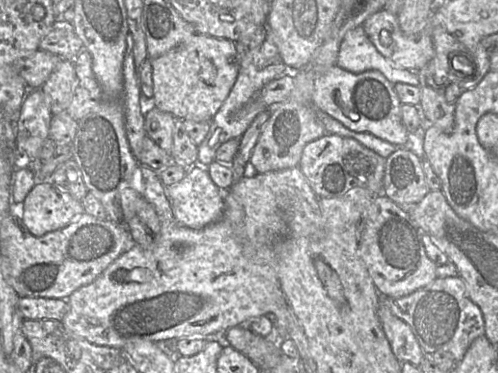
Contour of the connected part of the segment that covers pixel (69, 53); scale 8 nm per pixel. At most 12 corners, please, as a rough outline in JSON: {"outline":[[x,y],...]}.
{"outline":[[55,21],[39,50],[73,60],[83,45],[72,22]]}

